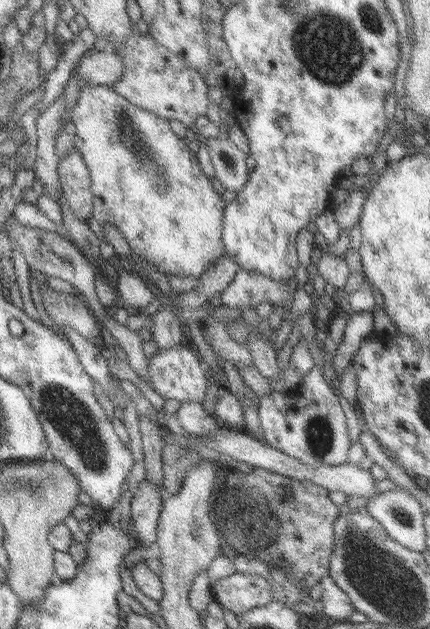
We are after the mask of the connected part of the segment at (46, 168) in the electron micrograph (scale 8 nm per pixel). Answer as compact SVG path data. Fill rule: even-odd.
M64 90L62 95L54 103L44 108L42 113L36 118L36 159L32 166L35 173L36 187L39 194L56 201L60 195L61 184L58 174L60 173L60 159L55 155L55 140L58 129L58 120L64 112Z

